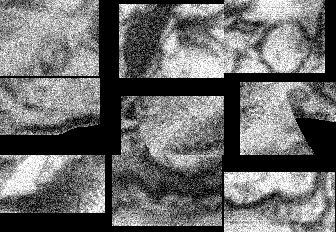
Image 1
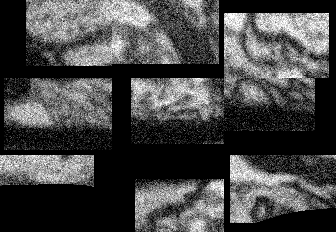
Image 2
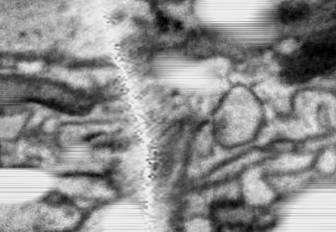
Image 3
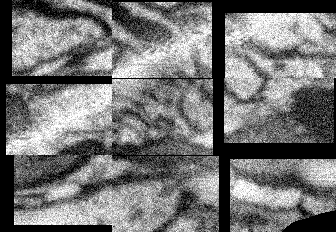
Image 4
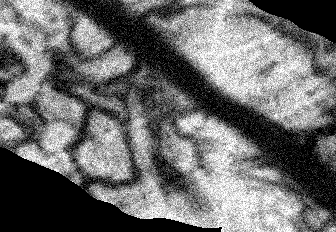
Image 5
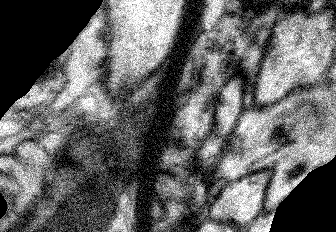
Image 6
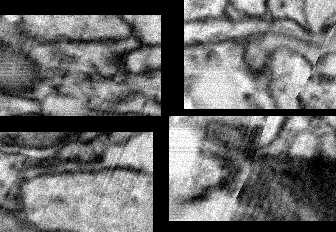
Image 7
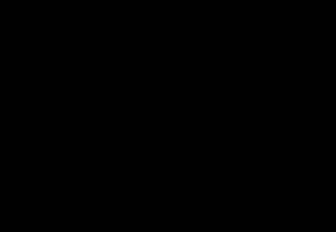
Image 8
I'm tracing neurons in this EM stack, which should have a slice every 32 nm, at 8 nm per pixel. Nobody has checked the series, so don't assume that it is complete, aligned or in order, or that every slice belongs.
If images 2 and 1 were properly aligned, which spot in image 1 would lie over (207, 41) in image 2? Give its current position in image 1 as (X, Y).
(134, 23)

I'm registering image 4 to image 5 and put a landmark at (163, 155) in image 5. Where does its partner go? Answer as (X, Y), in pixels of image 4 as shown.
(115, 17)

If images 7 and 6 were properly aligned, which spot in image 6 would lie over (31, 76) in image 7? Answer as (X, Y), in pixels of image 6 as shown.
(250, 4)

